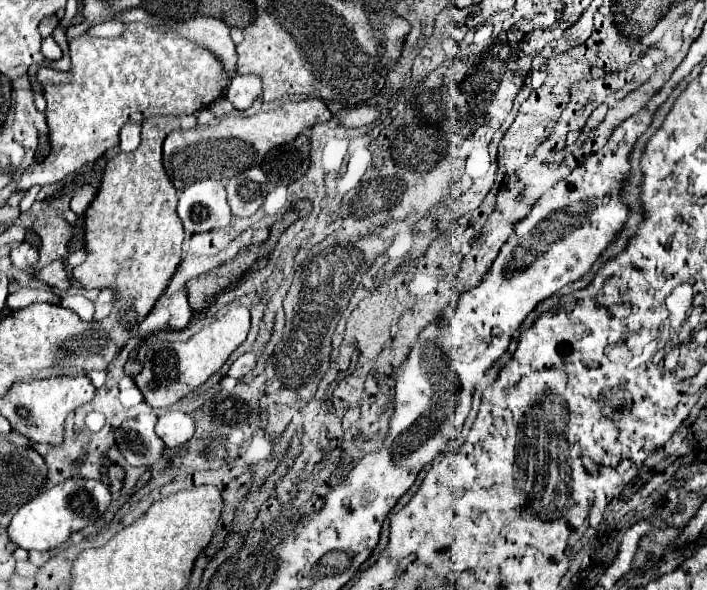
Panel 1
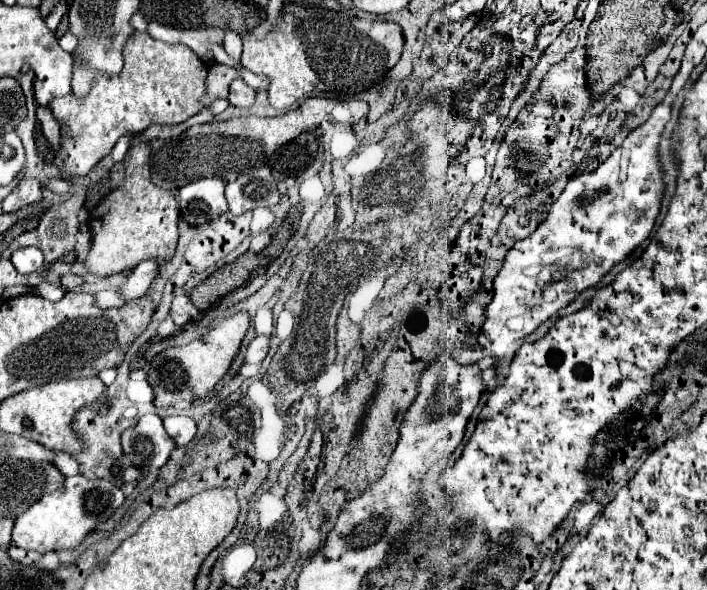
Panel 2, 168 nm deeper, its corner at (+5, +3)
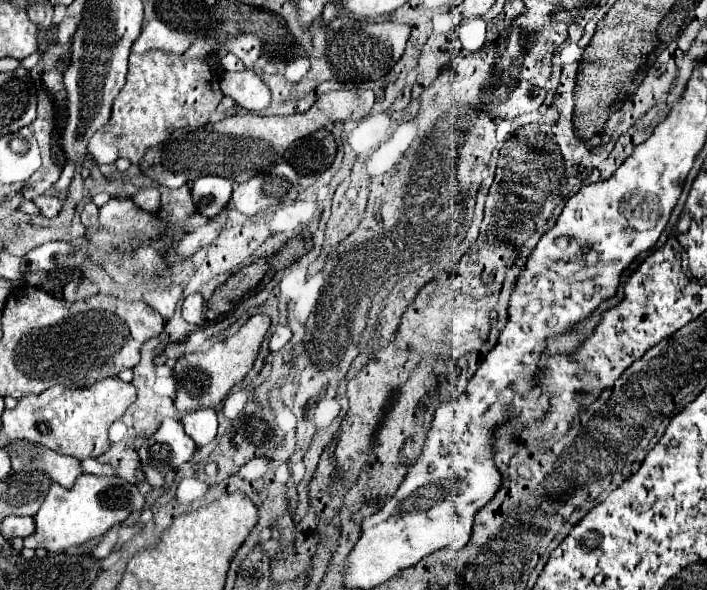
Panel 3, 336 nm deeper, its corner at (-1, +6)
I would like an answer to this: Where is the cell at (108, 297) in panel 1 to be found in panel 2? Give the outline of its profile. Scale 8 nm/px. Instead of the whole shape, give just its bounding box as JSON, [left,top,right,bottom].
[118,261,158,299]

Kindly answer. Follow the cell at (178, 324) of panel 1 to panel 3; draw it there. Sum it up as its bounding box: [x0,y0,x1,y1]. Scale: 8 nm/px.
[182,294,206,326]

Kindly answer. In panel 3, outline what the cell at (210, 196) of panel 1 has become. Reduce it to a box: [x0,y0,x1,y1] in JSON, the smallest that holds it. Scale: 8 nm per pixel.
[192,176,232,218]

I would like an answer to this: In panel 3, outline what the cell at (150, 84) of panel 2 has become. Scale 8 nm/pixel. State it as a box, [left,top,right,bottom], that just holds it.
[88,50,222,164]

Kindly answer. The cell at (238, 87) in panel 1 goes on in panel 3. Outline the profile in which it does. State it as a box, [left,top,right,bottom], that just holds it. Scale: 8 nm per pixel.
[220,70,270,112]

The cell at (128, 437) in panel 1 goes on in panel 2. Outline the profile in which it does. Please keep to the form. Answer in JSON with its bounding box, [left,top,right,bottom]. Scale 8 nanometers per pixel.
[122,415,176,467]

